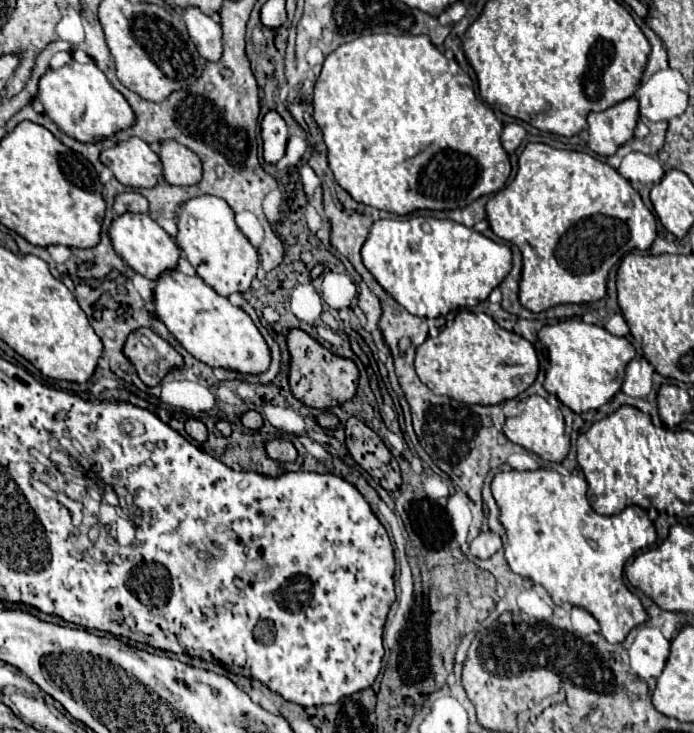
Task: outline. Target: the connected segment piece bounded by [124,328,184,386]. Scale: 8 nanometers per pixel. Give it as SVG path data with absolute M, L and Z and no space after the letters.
M140 328L128 336L124 354L136 366L138 376L146 386L160 384L160 380L172 368L184 364L182 356L164 338L160 338L148 328Z

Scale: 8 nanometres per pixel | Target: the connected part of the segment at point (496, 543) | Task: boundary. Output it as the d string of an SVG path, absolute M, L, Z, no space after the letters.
M486 530L486 532L480 532L472 542L470 542L470 554L480 558L480 560L486 560L490 558L492 554L496 554L498 550L502 548L502 542L500 542L500 536Z

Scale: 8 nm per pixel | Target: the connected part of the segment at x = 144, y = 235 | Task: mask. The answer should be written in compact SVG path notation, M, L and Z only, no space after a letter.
M124 212L110 224L110 240L116 250L116 254L138 274L156 280L164 268L176 268L178 262L178 244L150 218L150 214L138 214L138 212Z

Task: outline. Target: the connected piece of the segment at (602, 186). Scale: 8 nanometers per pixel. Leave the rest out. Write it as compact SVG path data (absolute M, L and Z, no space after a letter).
M528 144L524 148L524 152L520 154L520 160L518 160L516 178L502 192L494 194L488 200L486 214L488 214L488 222L490 222L492 232L498 238L516 244L522 252L524 268L522 268L522 282L520 282L520 302L522 302L524 308L528 308L532 312L542 312L542 310L548 310L548 308L558 306L558 304L584 304L584 302L594 302L594 300L604 298L606 296L606 278L608 278L610 268L632 250L648 250L652 246L654 238L656 238L656 218L654 218L654 214L644 206L640 194L630 186L630 182L626 178L622 178L612 166L608 166L606 162L600 162L594 156L584 154L584 152L556 150L556 148L546 146L546 144Z

